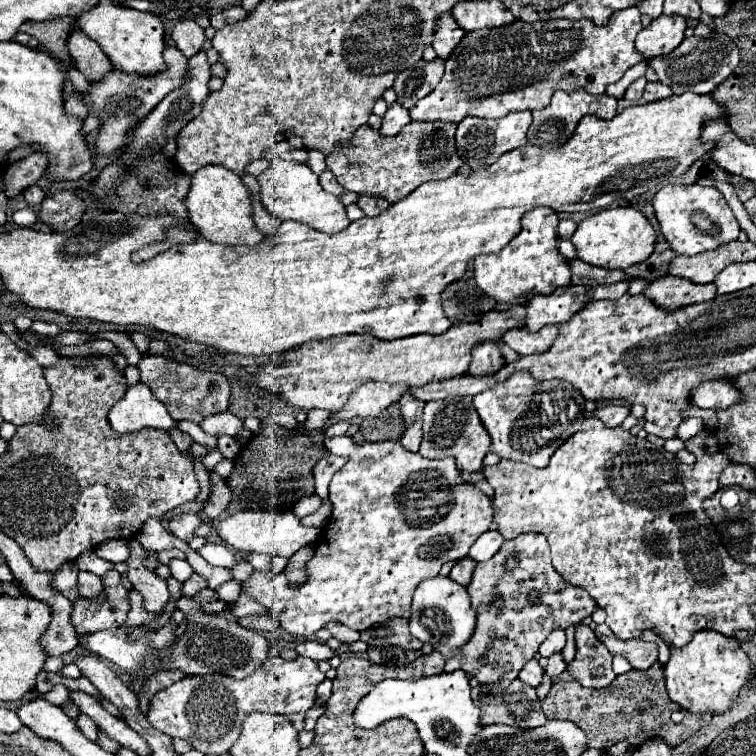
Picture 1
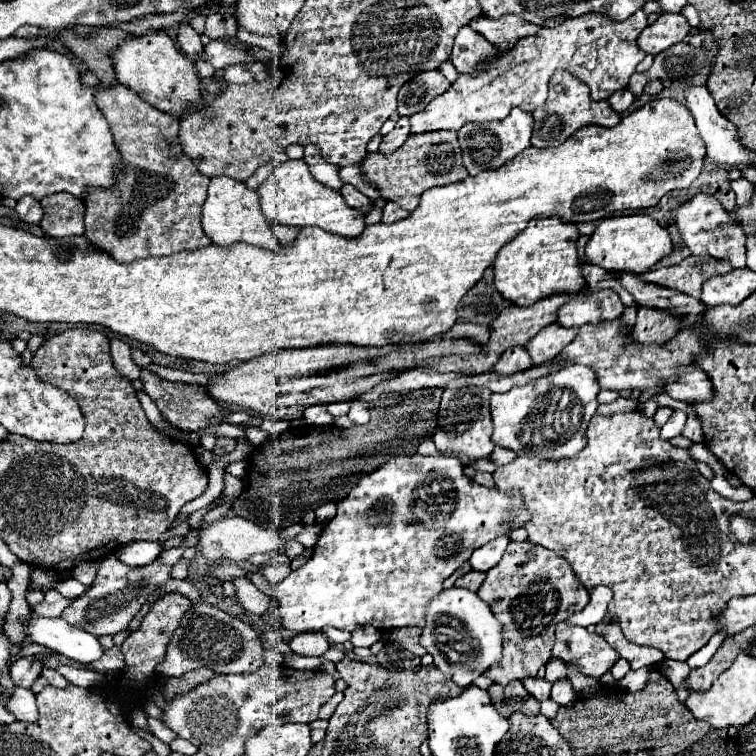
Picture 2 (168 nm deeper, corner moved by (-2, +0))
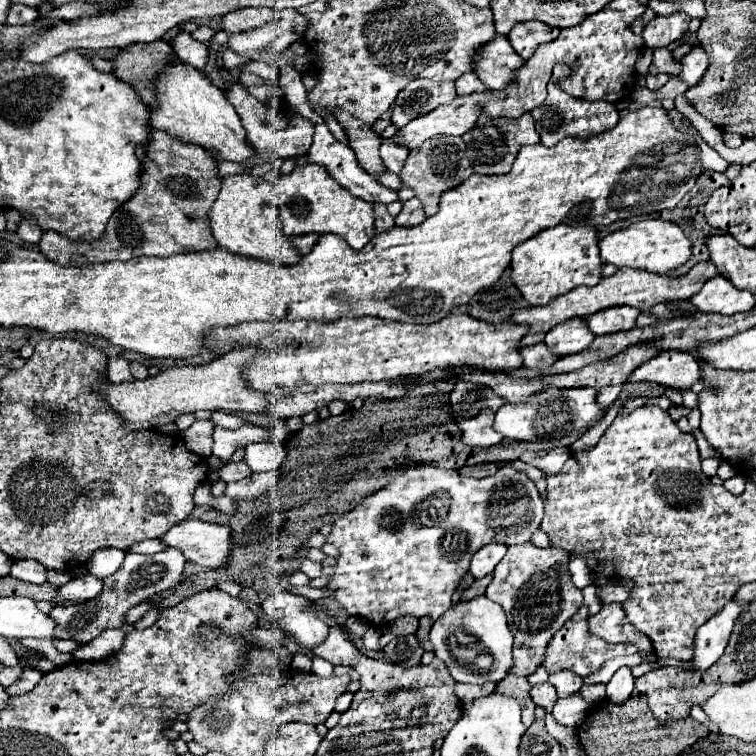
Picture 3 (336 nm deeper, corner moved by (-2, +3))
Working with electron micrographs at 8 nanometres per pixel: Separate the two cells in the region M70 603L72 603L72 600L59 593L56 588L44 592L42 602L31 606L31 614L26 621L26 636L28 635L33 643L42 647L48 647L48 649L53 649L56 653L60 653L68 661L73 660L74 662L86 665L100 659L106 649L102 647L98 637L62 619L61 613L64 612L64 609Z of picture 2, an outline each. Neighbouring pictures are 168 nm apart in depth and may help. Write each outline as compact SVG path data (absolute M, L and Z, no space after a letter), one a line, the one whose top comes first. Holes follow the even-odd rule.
M56 588L50 589L44 592L42 602L31 606L31 614L34 614L36 617L46 618L61 617L61 613L64 612L64 609L70 603L72 603L72 600L59 593Z
M30 614L26 621L26 636L28 635L33 641L33 643L41 645L42 647L48 647L48 649L53 649L56 653L63 655L64 659L86 665L87 663L92 663L104 655L106 649L102 647L100 639L95 635L91 635L84 631L84 629L79 629L66 622L62 617L46 618L46 617L36 617L34 614Z

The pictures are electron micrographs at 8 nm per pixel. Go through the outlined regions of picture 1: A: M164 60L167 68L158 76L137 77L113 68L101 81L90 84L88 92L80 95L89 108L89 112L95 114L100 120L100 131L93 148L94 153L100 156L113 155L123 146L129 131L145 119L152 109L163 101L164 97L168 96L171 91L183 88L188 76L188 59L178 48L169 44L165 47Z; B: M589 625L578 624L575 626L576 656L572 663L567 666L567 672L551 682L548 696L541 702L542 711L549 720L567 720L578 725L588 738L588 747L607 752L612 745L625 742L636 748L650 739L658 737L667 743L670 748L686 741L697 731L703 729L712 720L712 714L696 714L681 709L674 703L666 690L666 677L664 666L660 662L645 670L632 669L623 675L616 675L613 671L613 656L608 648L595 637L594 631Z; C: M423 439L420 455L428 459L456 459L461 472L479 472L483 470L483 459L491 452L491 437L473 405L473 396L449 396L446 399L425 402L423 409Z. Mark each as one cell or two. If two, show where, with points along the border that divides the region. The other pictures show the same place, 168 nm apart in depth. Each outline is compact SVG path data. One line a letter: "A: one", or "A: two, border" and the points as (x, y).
A: one
B: two, border (566, 673), (579, 684), (594, 688), (607, 686), (617, 676)
C: one

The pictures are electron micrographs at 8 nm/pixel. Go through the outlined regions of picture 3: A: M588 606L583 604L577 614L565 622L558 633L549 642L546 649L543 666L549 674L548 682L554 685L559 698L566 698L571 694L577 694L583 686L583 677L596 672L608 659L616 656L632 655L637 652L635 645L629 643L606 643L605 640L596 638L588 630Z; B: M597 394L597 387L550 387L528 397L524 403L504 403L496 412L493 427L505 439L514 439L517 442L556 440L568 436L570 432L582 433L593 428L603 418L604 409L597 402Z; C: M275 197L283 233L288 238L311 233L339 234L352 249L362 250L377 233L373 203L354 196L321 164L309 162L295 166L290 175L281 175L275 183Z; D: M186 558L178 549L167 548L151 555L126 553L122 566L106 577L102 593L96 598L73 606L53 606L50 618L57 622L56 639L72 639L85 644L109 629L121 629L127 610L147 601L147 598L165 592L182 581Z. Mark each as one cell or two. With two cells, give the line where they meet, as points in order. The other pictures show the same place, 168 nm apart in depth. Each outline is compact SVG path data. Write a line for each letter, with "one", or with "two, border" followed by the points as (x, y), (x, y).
A: two, border (549, 675), (557, 671), (566, 670), (582, 677)
B: one
C: one
D: one

